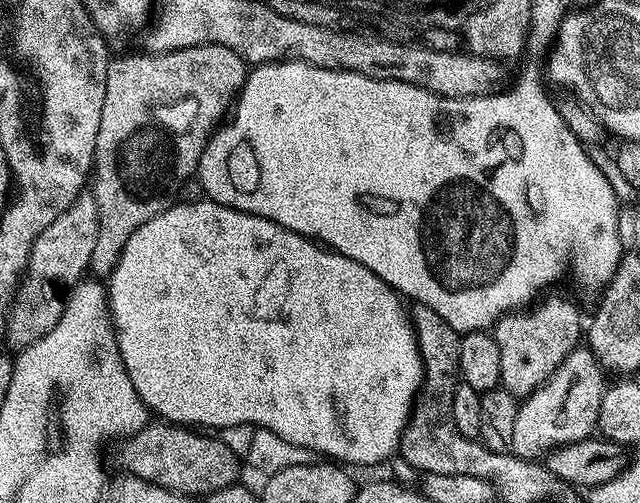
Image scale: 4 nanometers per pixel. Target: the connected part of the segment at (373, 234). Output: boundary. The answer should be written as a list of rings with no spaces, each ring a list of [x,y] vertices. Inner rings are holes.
[[[266,61],[248,70],[235,97],[231,116],[206,143],[195,175],[200,179],[201,192],[208,200],[271,219],[335,253],[363,263],[363,267],[379,275],[379,279],[388,283],[402,298],[410,297],[410,302],[431,307],[431,311],[435,311],[435,315],[443,318],[459,335],[485,331],[496,325],[506,313],[528,306],[548,281],[563,276],[565,257],[587,288],[600,290],[612,277],[623,256],[621,225],[617,222],[617,193],[605,178],[604,171],[589,158],[585,150],[588,148],[571,132],[569,124],[561,117],[560,108],[556,104],[553,106],[544,87],[533,77],[525,77],[510,89],[504,89],[480,93],[477,97],[444,97],[411,83],[375,79],[355,71],[315,67],[306,61]]]

